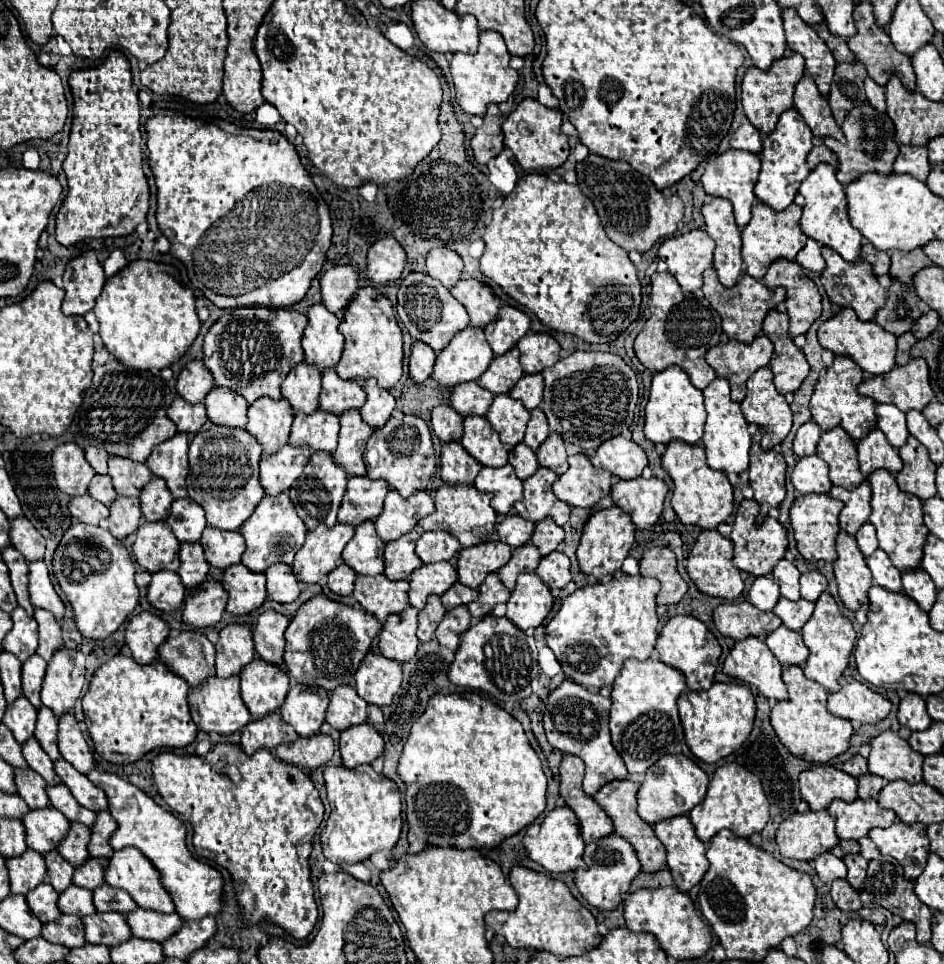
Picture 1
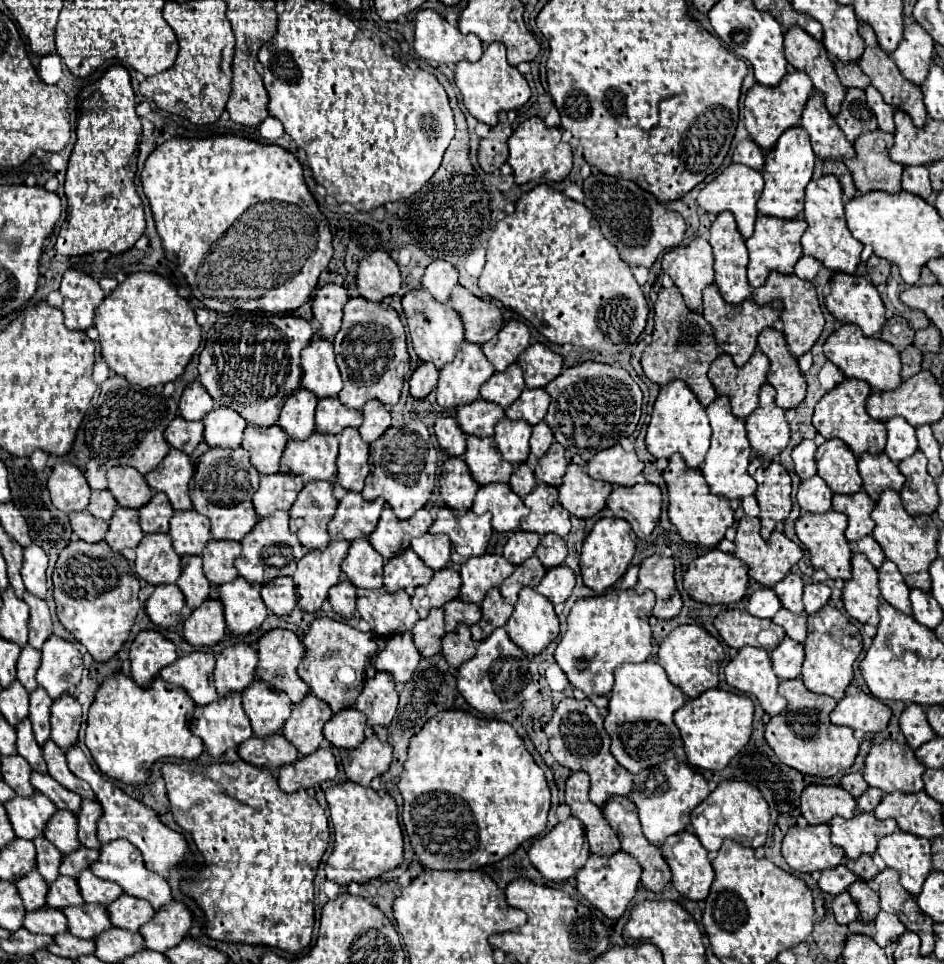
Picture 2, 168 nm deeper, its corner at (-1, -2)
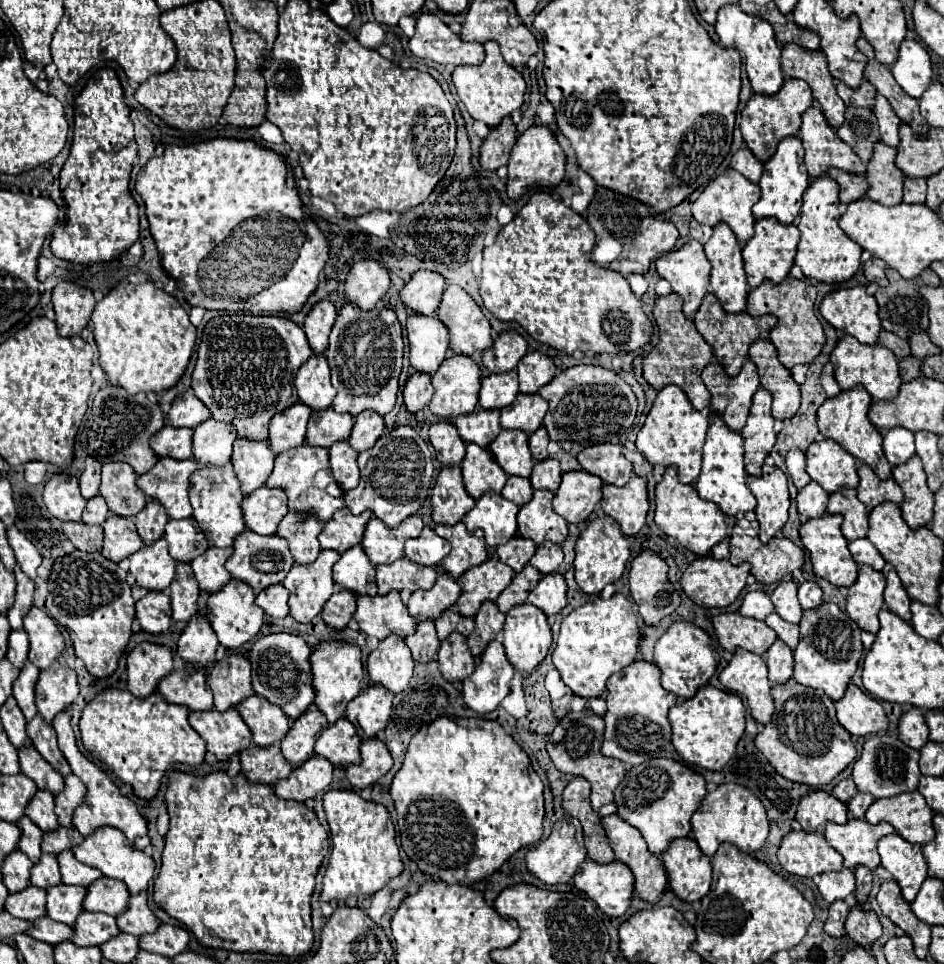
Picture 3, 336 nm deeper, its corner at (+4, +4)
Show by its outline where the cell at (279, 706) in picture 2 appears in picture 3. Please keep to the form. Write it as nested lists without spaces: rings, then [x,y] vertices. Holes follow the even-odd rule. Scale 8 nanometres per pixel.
[[[257,694],[243,700],[237,706],[237,710],[245,720],[245,724],[251,728],[253,742],[261,748],[267,748],[279,742],[289,730],[289,720],[285,718],[283,710],[269,704],[265,698]]]

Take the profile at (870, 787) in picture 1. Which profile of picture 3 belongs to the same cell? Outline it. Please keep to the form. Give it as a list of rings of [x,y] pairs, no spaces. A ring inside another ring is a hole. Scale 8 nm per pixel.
[[[855,794],[849,802],[847,802],[847,808],[849,808],[849,816],[851,818],[863,818],[863,814],[867,812],[867,808],[875,802],[875,798],[871,794]]]

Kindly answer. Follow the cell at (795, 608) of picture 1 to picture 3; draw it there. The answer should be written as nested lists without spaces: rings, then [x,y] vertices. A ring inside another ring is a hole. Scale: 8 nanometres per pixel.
[[[775,612],[767,616],[765,624],[769,624],[769,628],[773,628],[773,630],[775,630],[777,638],[779,638],[779,640],[783,640],[791,650],[799,644],[799,626],[797,626],[797,624],[789,624],[789,622],[781,620]]]

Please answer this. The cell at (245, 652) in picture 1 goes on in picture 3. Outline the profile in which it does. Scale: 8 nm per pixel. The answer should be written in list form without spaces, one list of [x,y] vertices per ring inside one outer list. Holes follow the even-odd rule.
[[[231,654],[223,658],[217,668],[221,676],[209,676],[207,684],[215,698],[215,710],[225,712],[231,706],[237,706],[241,700],[253,696],[251,686],[251,664],[241,654]]]

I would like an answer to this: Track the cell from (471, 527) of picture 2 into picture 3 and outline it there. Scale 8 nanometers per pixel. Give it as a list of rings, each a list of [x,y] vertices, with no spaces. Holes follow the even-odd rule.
[[[463,522],[455,526],[437,524],[433,530],[437,536],[445,538],[451,544],[451,552],[441,560],[441,568],[455,580],[461,578],[469,568],[487,560],[485,540],[481,538],[481,532],[469,534]]]

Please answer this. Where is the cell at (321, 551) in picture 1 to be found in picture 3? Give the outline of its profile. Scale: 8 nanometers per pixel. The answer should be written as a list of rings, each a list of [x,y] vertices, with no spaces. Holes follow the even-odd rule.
[[[321,550],[319,558],[309,566],[293,566],[283,580],[289,590],[289,616],[301,624],[309,624],[335,592],[331,568],[339,554],[333,550]]]

